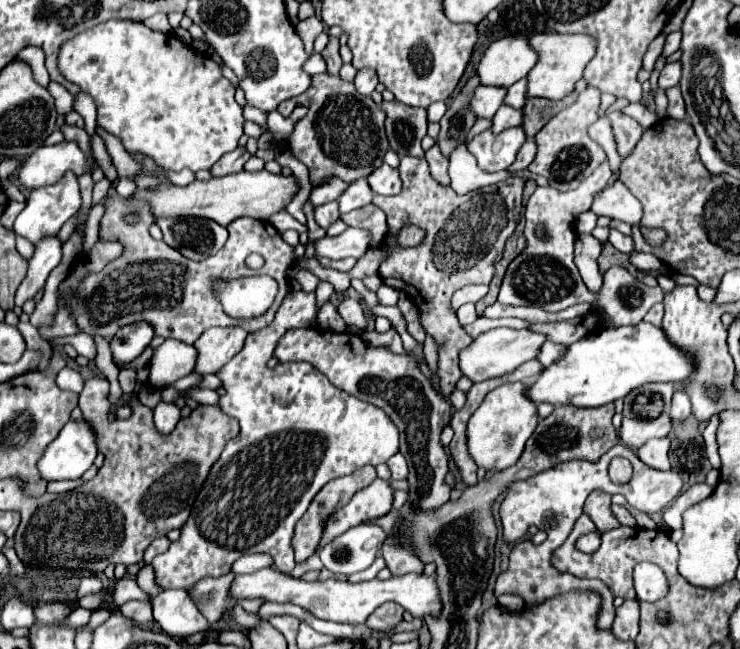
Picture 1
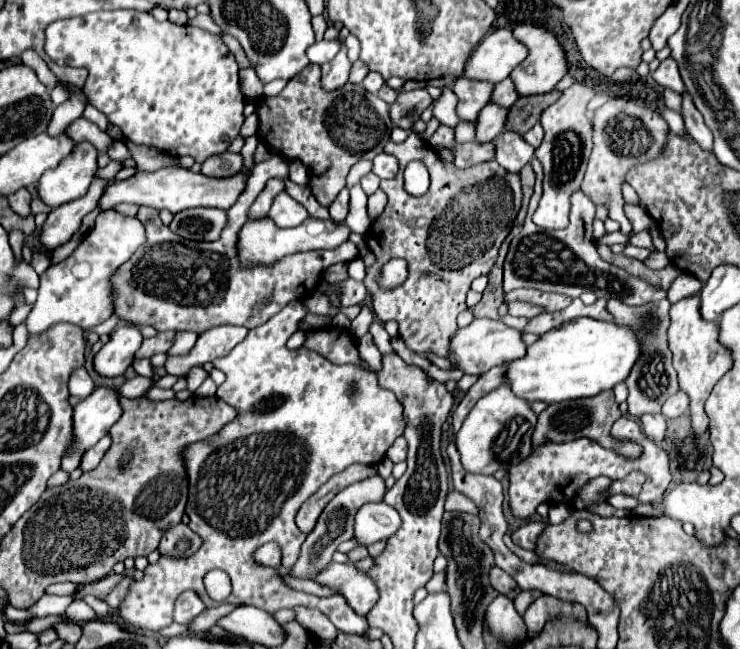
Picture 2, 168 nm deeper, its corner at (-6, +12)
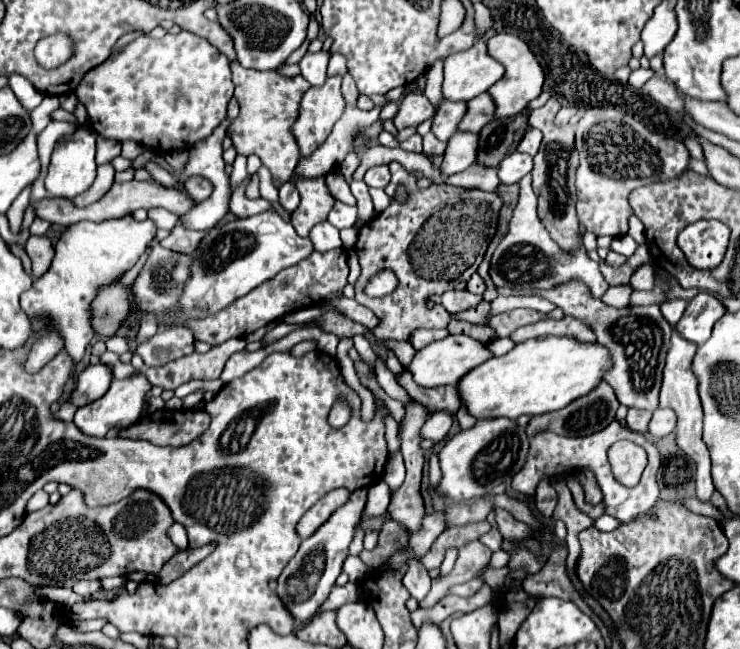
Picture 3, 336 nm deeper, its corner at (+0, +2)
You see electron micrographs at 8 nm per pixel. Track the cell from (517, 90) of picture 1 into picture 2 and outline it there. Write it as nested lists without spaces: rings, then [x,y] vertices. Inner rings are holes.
[[[506,78],[506,80],[502,80],[494,86],[494,92],[492,92],[492,98],[490,98],[492,104],[498,104],[502,108],[510,108],[516,100],[518,100],[516,88],[514,88],[510,78]]]

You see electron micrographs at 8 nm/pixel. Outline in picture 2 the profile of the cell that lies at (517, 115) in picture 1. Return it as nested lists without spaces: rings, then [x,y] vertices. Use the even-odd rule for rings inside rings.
[[[486,104],[476,118],[476,138],[474,142],[492,142],[504,130],[504,108]]]

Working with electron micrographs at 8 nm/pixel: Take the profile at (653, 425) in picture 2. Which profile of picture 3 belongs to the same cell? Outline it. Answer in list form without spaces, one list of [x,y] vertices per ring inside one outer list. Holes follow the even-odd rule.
[[[628,410],[628,416],[626,416],[626,424],[630,430],[634,432],[640,432],[640,434],[646,434],[648,432],[648,422],[652,418],[652,412],[646,412],[646,410]]]

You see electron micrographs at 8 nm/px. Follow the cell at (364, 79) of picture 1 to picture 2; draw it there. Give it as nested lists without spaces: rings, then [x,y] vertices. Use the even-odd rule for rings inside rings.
[[[370,72],[370,74],[364,78],[364,82],[362,82],[362,86],[366,88],[366,92],[378,92],[378,90],[382,88],[382,84],[384,84],[384,80],[382,80],[382,76],[376,74],[376,72]]]

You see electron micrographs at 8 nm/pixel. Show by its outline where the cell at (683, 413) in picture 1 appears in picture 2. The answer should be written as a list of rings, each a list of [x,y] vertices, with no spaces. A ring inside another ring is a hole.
[[[676,392],[676,394],[670,396],[670,398],[664,402],[664,406],[662,406],[662,414],[664,414],[666,418],[670,418],[670,420],[686,414],[686,410],[688,410],[688,396],[684,396],[684,392]]]

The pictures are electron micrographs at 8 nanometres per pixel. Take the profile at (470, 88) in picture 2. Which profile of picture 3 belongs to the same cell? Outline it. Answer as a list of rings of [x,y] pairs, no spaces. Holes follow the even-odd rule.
[[[444,100],[432,124],[432,132],[436,134],[436,138],[442,142],[448,142],[456,134],[462,114],[466,114],[466,102]]]

